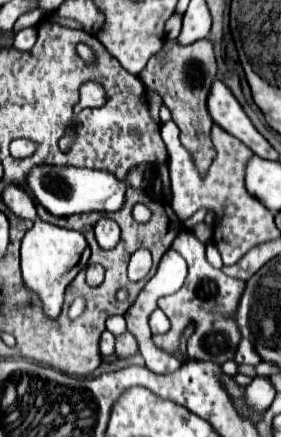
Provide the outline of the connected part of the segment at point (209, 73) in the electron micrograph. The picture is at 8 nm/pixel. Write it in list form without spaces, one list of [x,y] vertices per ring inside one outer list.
[[[204,38],[188,46],[178,46],[176,42],[168,42],[162,50],[162,60],[148,62],[148,82],[142,82],[148,90],[160,94],[162,102],[170,108],[172,120],[180,128],[180,142],[182,146],[186,146],[186,150],[190,150],[200,174],[206,174],[206,170],[210,168],[216,156],[210,140],[212,118],[206,110],[206,98],[214,78],[216,78],[214,50],[212,44]]]

